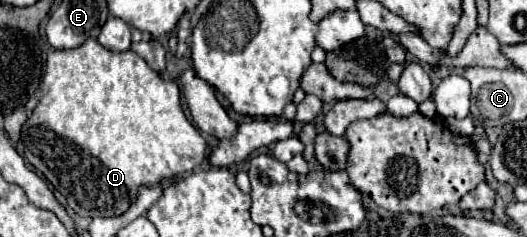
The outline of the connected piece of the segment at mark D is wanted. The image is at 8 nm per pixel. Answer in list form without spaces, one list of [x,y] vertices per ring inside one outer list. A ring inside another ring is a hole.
[[[87,39],[83,45],[75,47],[75,49],[51,49],[47,55],[47,67],[45,67],[45,75],[43,75],[43,97],[37,103],[33,115],[25,121],[23,129],[21,129],[21,141],[25,143],[25,159],[45,175],[45,179],[67,199],[67,211],[79,217],[115,217],[121,215],[129,209],[131,201],[137,195],[137,189],[141,185],[155,185],[161,179],[169,179],[173,175],[179,173],[189,173],[193,171],[197,165],[201,165],[207,157],[207,143],[205,139],[199,135],[199,131],[189,123],[189,119],[185,117],[183,109],[181,109],[181,95],[179,95],[179,87],[173,81],[165,81],[161,75],[157,75],[137,53],[133,51],[123,51],[123,53],[113,53],[105,47],[101,47],[97,43],[97,39]],[[59,137],[61,139],[69,139],[73,141],[77,147],[59,147]]]

